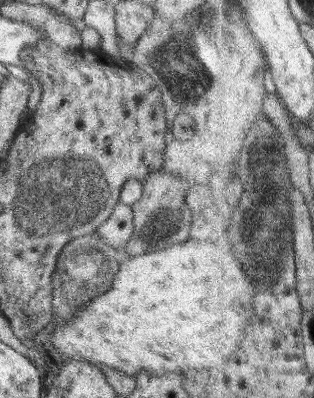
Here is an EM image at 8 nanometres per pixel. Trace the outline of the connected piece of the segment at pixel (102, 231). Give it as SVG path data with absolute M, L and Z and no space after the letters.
M119 201L115 205L113 212L108 217L108 220L105 220L105 223L101 224L101 227L95 231L102 237L102 239L105 242L113 246L113 248L115 248L118 251L118 250L127 250L129 241L132 240L134 229L135 226L132 206L122 204Z

